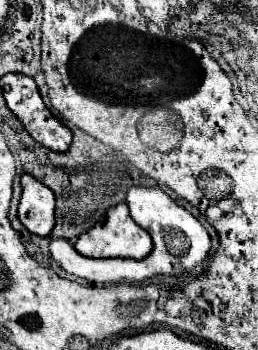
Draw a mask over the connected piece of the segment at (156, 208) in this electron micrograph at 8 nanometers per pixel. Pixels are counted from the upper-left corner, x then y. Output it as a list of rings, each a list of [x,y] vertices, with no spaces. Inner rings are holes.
[[[132,185],[126,195],[126,205],[130,209],[132,219],[144,227],[152,241],[154,249],[148,257],[136,259],[90,259],[80,255],[74,245],[66,239],[52,239],[50,241],[50,257],[64,269],[66,273],[84,279],[88,283],[138,283],[156,275],[178,275],[194,265],[202,263],[210,251],[210,235],[204,225],[182,205],[178,205],[170,195],[166,195],[160,187],[140,187]]]

